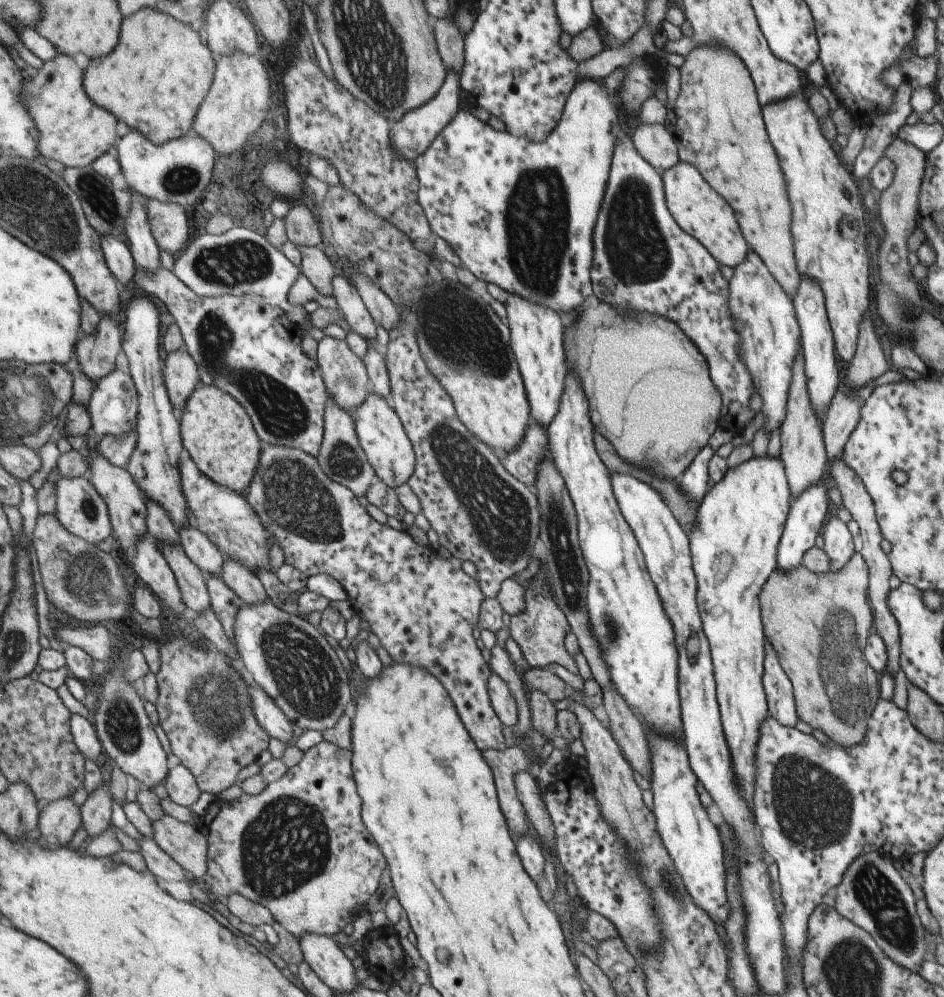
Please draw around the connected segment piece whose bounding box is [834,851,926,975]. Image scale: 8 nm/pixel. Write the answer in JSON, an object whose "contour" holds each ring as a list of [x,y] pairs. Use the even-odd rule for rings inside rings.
{"contour":[[[870,851],[856,856],[847,867],[847,870],[843,872],[843,876],[836,886],[834,907],[843,918],[868,932],[873,937],[875,944],[881,949],[881,952],[889,957],[889,960],[893,960],[897,966],[901,966],[901,968],[917,975],[919,964],[925,960],[925,932],[916,914],[913,892],[905,884],[899,872],[895,870],[891,861],[890,857],[881,855],[878,851]]]}

